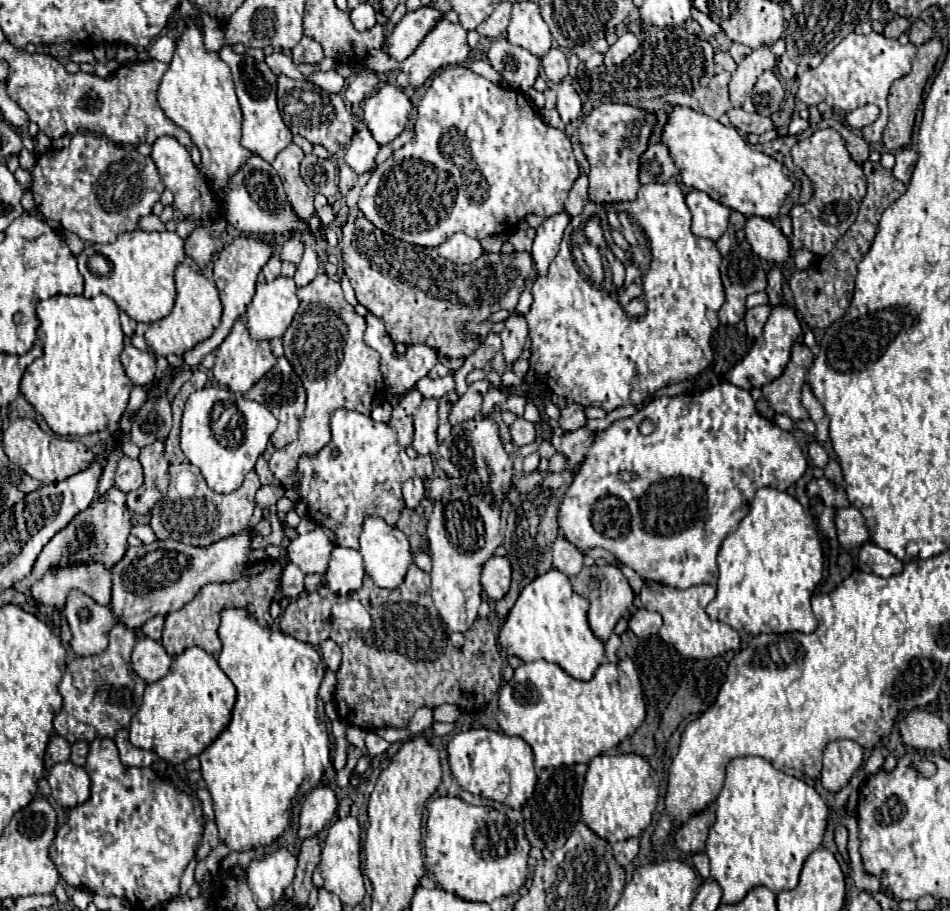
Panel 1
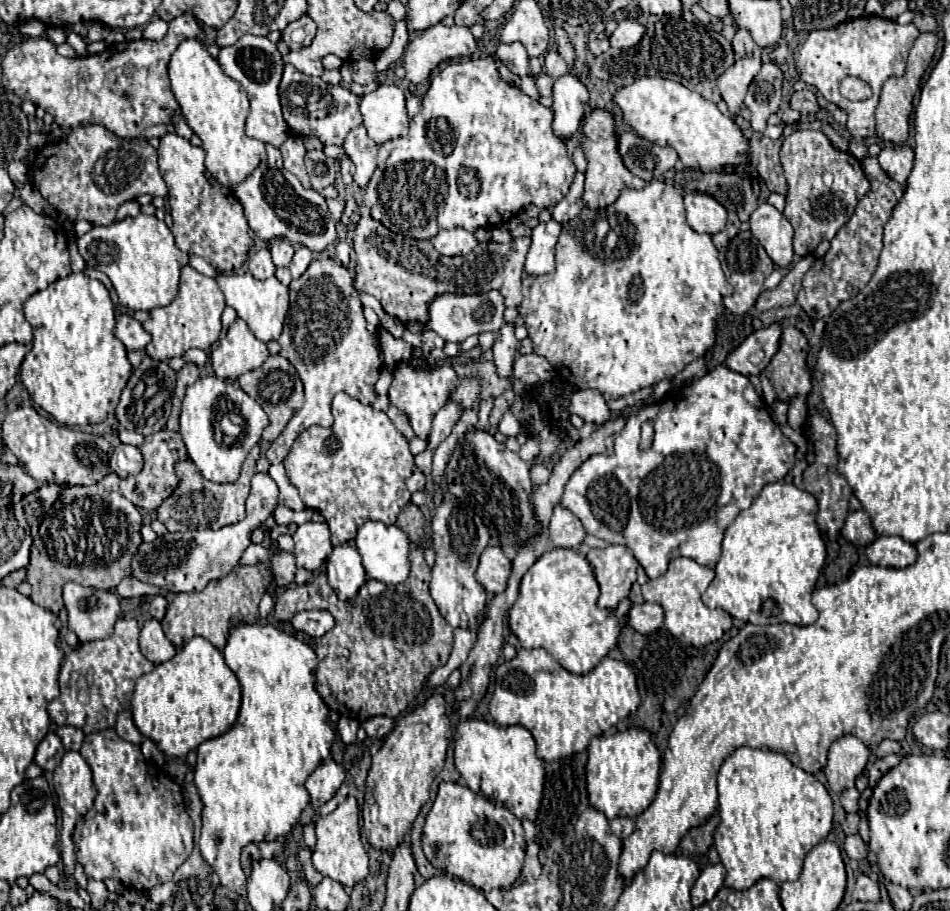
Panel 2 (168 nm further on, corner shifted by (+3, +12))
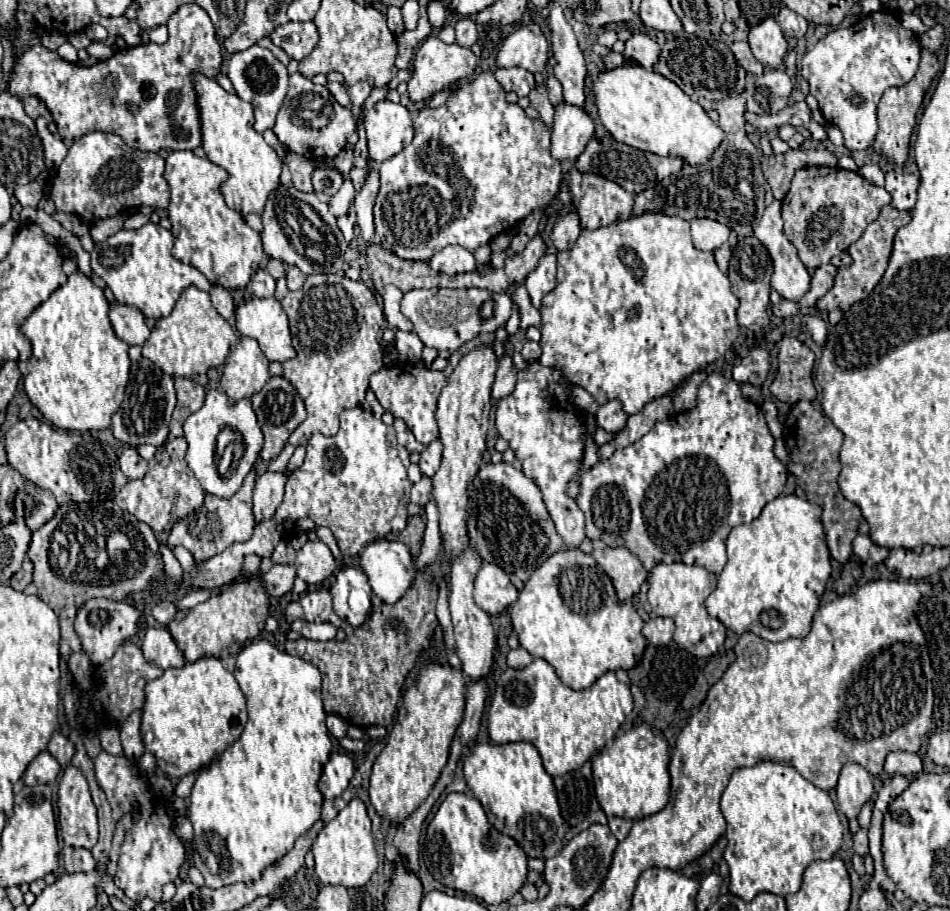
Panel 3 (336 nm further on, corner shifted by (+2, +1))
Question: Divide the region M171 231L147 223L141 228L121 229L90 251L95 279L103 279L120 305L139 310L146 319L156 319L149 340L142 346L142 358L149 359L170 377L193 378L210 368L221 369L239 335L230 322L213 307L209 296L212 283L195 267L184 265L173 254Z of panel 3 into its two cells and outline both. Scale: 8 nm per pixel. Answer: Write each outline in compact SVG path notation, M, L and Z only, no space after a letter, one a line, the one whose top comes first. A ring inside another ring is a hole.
M147 223L141 228L121 229L102 243L95 243L90 251L90 267L95 279L103 279L120 305L139 310L146 319L162 319L168 317L181 298L181 294L191 285L208 291L212 283L195 267L184 265L173 254L174 237L171 231Z
M191 285L181 294L173 312L157 320L150 330L149 340L142 346L142 358L152 361L170 377L193 378L212 367L221 369L238 338L235 328L213 307L208 291Z

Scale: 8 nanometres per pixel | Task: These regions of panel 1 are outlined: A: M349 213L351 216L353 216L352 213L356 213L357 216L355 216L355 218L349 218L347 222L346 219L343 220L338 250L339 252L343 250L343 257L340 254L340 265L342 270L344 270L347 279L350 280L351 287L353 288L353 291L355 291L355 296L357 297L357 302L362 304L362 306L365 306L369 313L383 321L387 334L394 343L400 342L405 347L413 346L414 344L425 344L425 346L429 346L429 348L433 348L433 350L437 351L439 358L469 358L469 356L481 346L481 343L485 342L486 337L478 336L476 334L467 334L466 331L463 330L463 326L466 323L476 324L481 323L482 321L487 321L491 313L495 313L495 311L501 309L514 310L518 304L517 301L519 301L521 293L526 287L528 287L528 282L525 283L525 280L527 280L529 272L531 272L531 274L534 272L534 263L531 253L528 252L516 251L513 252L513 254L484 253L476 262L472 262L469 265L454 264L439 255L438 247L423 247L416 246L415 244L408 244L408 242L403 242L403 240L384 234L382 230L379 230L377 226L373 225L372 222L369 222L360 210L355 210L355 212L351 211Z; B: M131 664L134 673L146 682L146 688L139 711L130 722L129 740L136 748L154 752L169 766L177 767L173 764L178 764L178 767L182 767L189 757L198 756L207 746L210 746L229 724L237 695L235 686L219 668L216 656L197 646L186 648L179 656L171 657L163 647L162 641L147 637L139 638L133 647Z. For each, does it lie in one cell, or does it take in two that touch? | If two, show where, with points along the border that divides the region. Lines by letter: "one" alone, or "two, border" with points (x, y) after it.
A: one
B: two, border (174, 657), (165, 675), (146, 684)

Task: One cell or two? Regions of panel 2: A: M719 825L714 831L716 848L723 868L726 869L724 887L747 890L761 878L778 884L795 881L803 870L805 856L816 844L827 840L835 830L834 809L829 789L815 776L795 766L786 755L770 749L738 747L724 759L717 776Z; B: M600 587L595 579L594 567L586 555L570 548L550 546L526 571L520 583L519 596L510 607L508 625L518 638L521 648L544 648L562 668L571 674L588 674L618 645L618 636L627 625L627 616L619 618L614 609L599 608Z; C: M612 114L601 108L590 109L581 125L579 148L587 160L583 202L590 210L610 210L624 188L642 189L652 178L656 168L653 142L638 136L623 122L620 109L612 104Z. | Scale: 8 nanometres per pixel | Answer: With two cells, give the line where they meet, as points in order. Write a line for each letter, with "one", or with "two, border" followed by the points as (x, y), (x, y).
A: one
B: one
C: two, border (611, 114), (616, 126), (617, 152), (621, 157), (621, 161), (646, 183)

